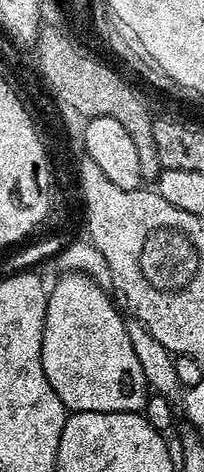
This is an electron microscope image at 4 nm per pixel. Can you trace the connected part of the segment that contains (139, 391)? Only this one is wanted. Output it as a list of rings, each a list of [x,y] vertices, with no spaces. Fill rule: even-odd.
[[[66,272],[60,277],[49,289],[43,326],[42,364],[50,386],[65,409],[73,413],[141,413],[150,387],[130,342],[123,313],[112,304],[105,287],[88,275]]]

